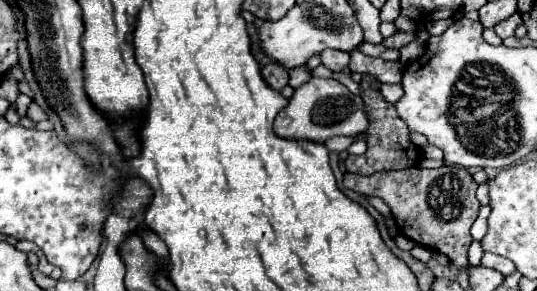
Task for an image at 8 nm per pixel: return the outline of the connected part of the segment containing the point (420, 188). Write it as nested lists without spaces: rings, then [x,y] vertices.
[[[442,165],[440,169],[402,169],[382,171],[370,177],[344,175],[344,187],[362,195],[380,197],[392,211],[400,231],[414,243],[428,247],[430,251],[444,253],[454,265],[468,267],[468,247],[472,243],[470,227],[478,217],[480,203],[476,199],[476,181],[458,165]]]

